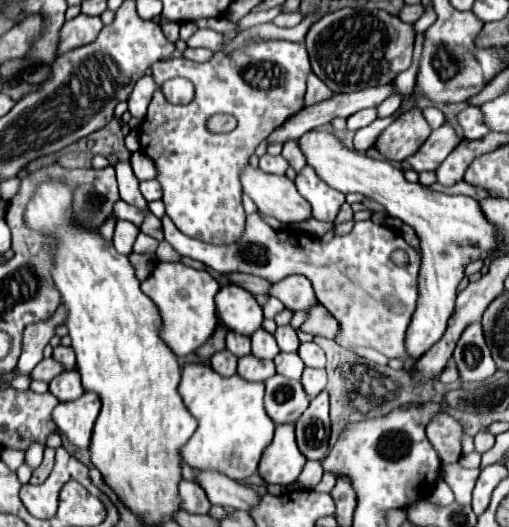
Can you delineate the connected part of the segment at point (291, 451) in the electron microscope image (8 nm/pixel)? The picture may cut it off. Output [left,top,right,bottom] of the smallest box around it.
[258,423,306,485]

